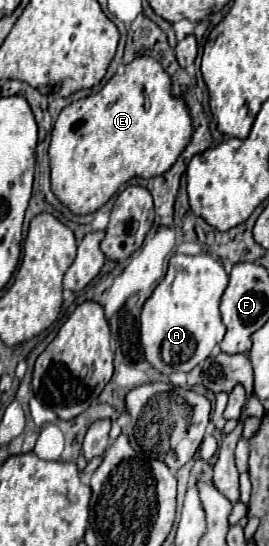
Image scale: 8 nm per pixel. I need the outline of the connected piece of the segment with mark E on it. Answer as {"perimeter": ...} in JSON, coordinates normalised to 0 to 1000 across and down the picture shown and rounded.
{"perimeter":[[[517,103],[502,106],[487,117],[472,117],[465,132],[457,136],[428,136],[361,172],[346,176],[323,176],[323,179],[301,179],[301,183],[279,183],[264,187],[249,198],[227,201],[219,216],[204,220],[204,231],[197,231],[197,253],[190,253],[190,267],[182,267],[182,300],[190,300],[190,348],[197,355],[271,388],[271,392],[346,392],[353,385],[368,385],[465,333],[480,333],[487,326],[569,326],[569,322],[591,322],[606,315],[621,315],[651,293],[673,286],[673,278],[688,275],[695,260],[710,260],[710,245],[717,245],[717,223],[710,223],[710,209],[695,201],[695,190],[680,187],[680,179],[665,176],[643,176],[636,168],[636,143],[628,136],[606,128],[606,121],[561,106],[561,103]]]}

